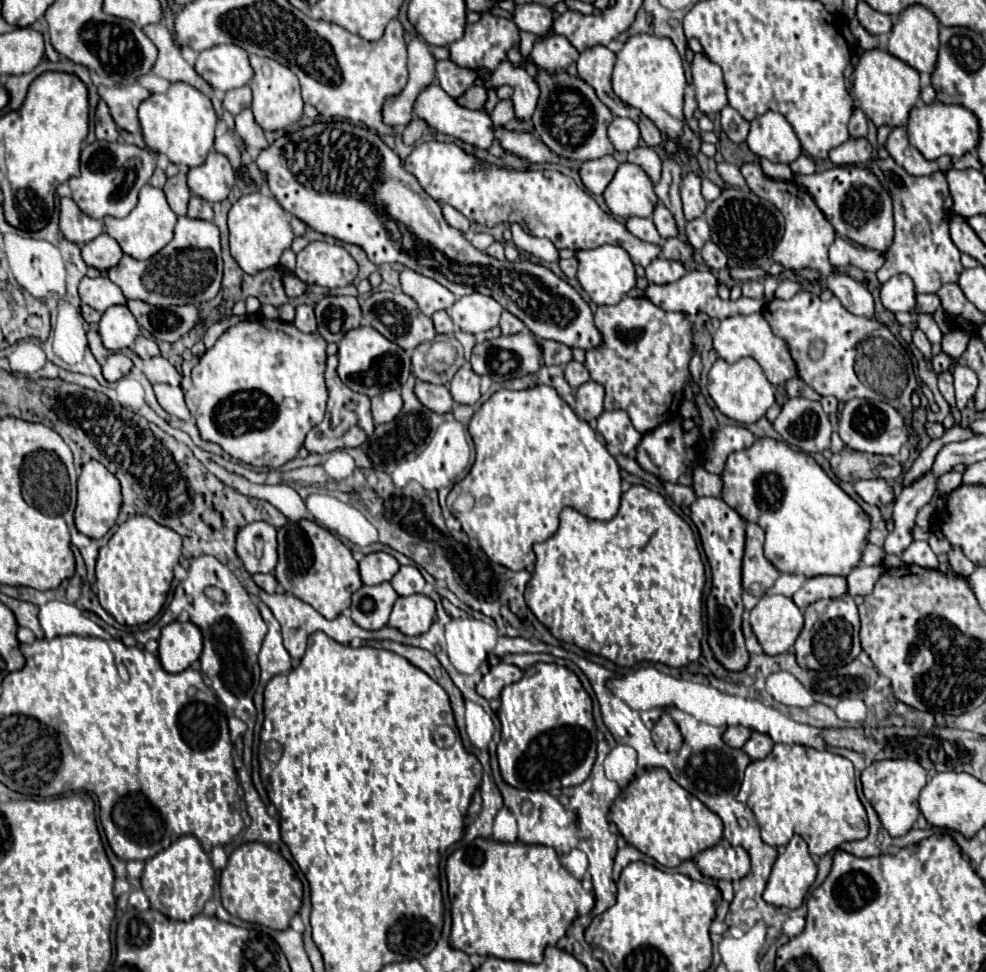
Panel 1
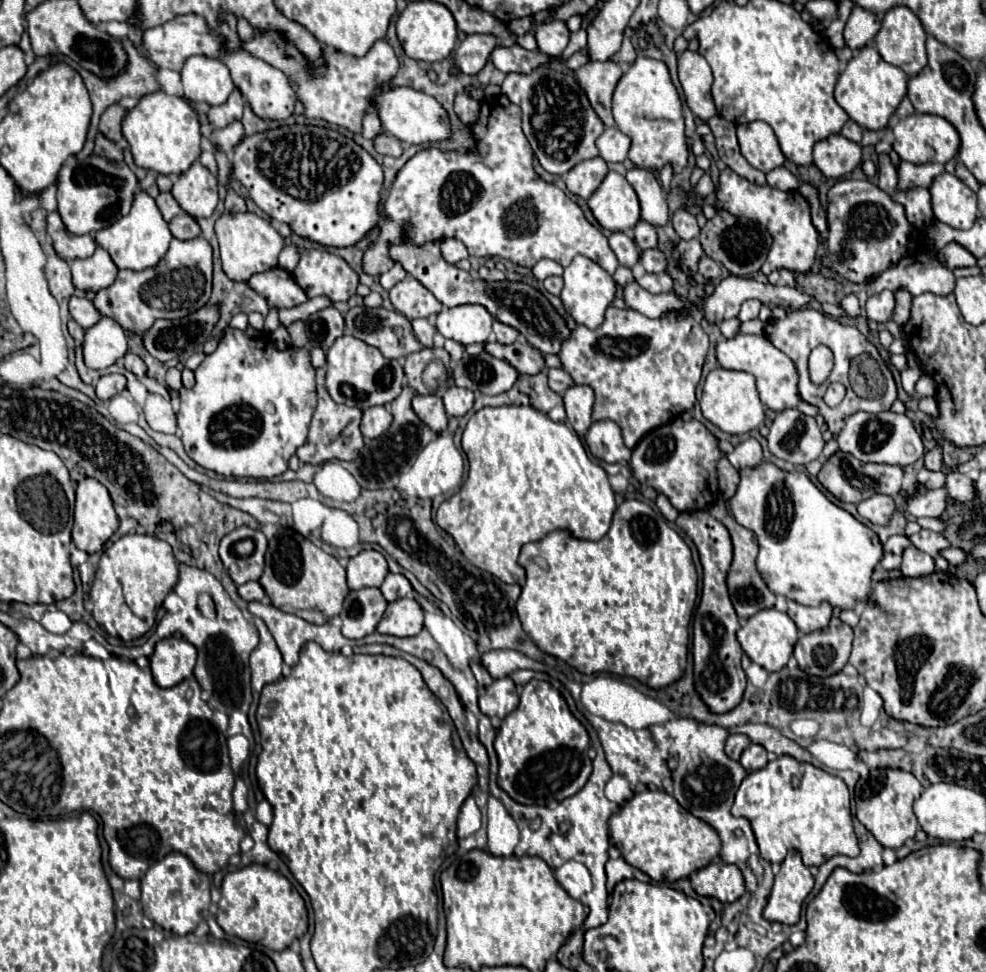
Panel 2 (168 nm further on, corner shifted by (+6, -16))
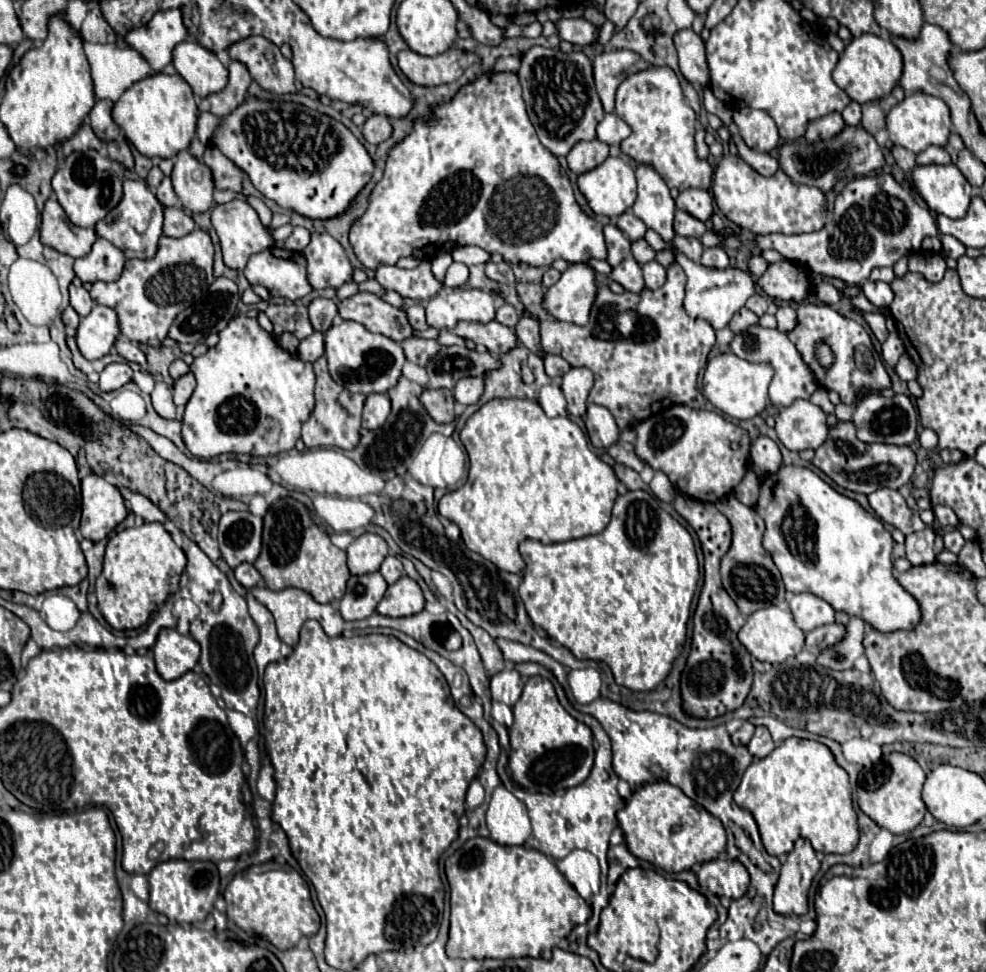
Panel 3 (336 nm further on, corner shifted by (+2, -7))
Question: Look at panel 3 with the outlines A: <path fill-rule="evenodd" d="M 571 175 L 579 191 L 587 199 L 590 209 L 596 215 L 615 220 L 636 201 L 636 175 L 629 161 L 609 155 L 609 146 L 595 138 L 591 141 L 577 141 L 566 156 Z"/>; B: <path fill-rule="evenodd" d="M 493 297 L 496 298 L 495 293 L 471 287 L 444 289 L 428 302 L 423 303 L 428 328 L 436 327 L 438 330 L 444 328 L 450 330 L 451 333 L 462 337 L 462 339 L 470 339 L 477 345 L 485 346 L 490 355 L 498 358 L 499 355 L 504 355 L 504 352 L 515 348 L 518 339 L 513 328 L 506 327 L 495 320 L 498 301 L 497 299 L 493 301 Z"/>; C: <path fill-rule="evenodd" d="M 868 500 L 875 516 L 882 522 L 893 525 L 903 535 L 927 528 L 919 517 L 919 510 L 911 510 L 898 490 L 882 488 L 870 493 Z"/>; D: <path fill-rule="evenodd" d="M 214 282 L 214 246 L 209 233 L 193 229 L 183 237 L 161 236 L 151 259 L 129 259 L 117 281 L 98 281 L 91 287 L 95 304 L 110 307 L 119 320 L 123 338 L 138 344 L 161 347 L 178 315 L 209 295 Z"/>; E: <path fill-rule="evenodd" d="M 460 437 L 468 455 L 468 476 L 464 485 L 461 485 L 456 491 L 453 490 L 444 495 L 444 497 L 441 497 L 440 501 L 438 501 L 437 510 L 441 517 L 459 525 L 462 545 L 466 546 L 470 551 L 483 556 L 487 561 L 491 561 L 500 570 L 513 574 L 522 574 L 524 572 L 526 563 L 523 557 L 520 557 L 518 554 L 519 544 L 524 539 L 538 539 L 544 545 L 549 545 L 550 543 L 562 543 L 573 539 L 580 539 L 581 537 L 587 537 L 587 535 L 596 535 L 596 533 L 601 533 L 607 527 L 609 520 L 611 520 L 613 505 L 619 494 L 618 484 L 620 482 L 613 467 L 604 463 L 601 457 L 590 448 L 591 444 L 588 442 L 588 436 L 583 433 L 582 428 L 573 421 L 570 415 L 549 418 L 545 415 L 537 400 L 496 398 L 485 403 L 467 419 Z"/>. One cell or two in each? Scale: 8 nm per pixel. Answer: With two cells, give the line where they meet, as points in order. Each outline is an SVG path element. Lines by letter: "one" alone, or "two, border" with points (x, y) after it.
A: two, border (609, 156), (593, 168), (573, 175)
B: two, border (494, 319), (488, 322), (461, 320), (449, 329)
C: one
D: one
E: one

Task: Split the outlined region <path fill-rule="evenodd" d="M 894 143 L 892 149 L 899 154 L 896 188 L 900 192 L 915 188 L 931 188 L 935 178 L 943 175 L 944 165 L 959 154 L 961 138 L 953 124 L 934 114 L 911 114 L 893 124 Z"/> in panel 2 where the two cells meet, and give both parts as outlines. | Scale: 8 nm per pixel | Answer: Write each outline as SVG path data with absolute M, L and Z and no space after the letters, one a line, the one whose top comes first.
M911 114L905 119L893 124L894 143L892 149L899 154L900 160L905 160L910 164L930 164L939 163L947 164L951 159L959 154L961 138L959 132L953 124L941 116L934 114Z
M899 160L897 169L896 188L900 192L911 191L915 188L929 189L931 188L935 178L943 175L945 168L943 164L910 164L905 160Z

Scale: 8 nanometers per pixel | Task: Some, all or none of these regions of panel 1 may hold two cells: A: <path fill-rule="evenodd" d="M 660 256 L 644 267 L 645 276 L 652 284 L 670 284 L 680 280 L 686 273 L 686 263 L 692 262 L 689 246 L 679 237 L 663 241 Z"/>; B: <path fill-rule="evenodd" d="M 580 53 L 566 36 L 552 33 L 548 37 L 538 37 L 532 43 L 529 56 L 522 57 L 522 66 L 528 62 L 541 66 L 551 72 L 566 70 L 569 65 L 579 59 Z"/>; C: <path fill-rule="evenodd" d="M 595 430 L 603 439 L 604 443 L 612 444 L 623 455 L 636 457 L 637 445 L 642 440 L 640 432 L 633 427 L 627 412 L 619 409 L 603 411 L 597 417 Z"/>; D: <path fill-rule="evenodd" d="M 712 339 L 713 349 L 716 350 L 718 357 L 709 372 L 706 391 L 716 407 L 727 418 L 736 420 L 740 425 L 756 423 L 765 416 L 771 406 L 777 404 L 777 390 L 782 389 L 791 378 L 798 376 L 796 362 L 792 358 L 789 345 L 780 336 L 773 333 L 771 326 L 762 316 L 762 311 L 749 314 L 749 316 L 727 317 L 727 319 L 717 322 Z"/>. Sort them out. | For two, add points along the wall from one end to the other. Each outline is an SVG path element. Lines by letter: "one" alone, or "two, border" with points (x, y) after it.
A: two, border (660, 256), (676, 259), (684, 265)
B: one
C: one
D: two, border (718, 357), (729, 362), (740, 357), (752, 357), (762, 369), (764, 376), (778, 388)

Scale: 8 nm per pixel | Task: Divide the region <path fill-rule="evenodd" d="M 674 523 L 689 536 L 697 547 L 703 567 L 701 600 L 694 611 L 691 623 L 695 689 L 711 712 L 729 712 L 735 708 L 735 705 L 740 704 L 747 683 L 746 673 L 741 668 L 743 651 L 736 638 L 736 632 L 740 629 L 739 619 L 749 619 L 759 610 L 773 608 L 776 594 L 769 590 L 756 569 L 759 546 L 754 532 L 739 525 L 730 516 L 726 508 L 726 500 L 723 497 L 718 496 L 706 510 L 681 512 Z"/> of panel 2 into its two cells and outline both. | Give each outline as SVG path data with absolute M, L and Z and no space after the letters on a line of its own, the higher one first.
M718 496L710 505L708 511L711 513L711 516L717 518L719 522L724 524L731 535L733 563L731 563L730 570L727 573L727 586L731 603L733 604L738 619L749 619L754 614L757 614L759 610L773 608L776 601L776 594L773 594L773 592L769 590L767 584L765 584L763 578L761 578L759 571L756 569L756 558L758 556L759 546L754 532L739 525L737 521L730 516L726 508L726 500L723 497Z
M706 510L681 512L674 522L697 547L703 567L701 600L694 611L691 627L694 685L711 712L723 713L740 704L746 689L746 673L741 668L742 649L736 638L740 621L731 603L727 573L733 563L731 535L724 524Z

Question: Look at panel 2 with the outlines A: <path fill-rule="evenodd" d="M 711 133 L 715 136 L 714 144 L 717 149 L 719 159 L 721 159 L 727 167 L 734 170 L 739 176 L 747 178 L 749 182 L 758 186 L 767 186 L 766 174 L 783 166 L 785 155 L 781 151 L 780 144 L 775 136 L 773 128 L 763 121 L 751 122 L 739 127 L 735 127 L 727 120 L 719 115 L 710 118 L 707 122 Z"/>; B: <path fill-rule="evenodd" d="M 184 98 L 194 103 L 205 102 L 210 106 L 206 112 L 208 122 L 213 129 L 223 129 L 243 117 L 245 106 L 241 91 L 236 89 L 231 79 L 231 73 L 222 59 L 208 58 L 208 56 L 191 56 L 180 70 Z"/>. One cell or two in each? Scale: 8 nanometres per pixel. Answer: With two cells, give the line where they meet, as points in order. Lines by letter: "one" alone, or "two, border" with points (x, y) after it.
A: two, border (736, 127), (736, 138), (740, 153), (754, 167), (765, 174)
B: two, border (236, 89), (224, 102), (210, 107)

